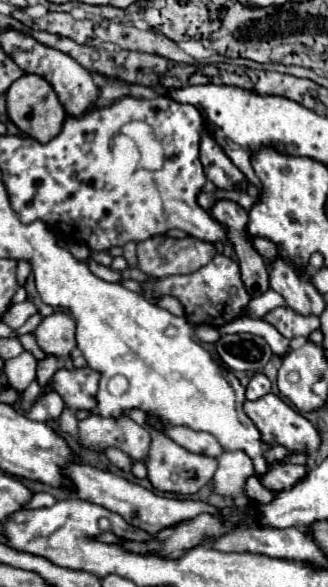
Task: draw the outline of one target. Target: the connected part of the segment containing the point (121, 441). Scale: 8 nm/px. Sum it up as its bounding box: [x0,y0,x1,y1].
[79,411,151,461]

